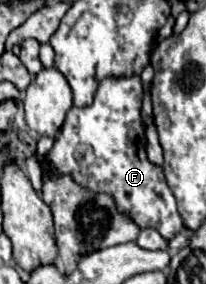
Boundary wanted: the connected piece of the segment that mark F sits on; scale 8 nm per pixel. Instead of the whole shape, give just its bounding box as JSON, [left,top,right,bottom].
[44,75,186,241]

